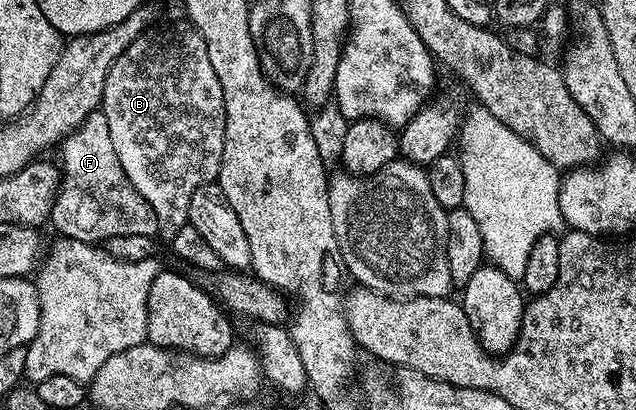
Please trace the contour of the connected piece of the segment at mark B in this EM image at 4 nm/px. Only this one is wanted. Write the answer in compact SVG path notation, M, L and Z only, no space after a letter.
M181 20L168 28L153 27L136 37L110 66L101 110L106 116L110 140L122 170L138 194L150 204L158 222L159 239L170 244L188 223L190 199L194 192L219 179L225 146L225 100L201 34L191 23Z

